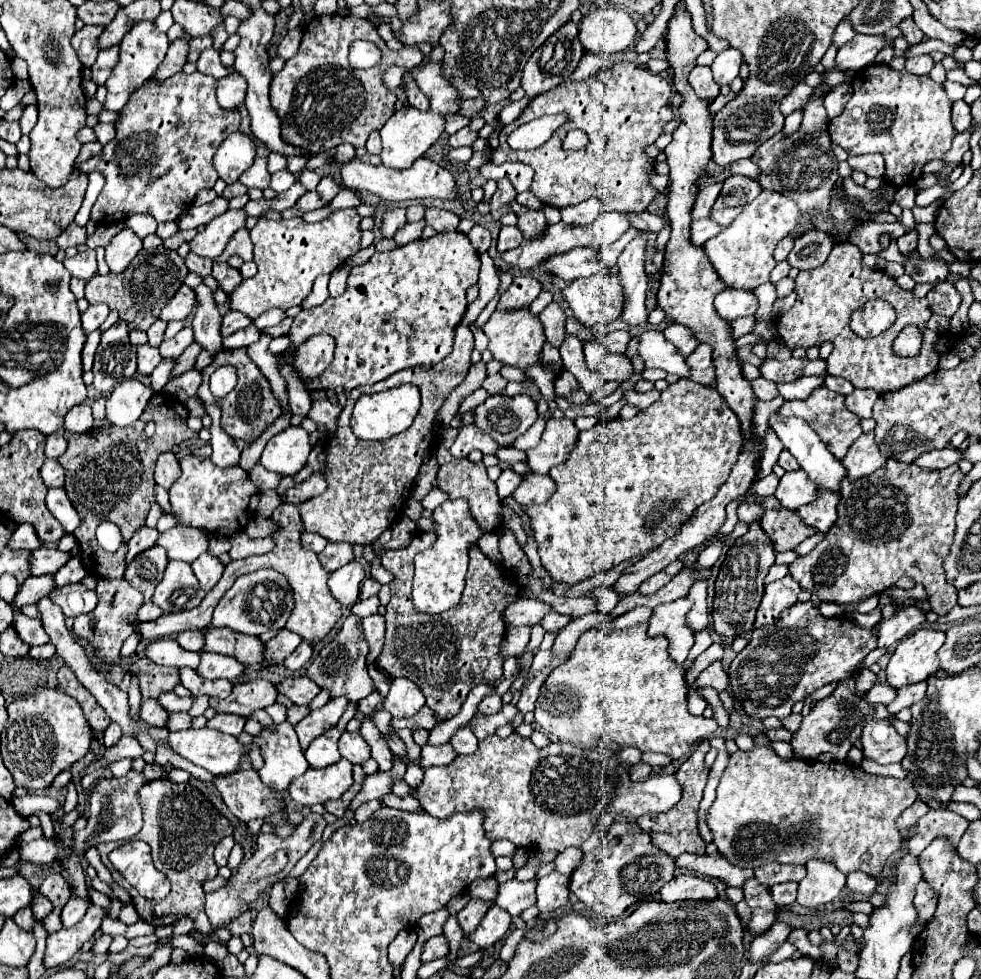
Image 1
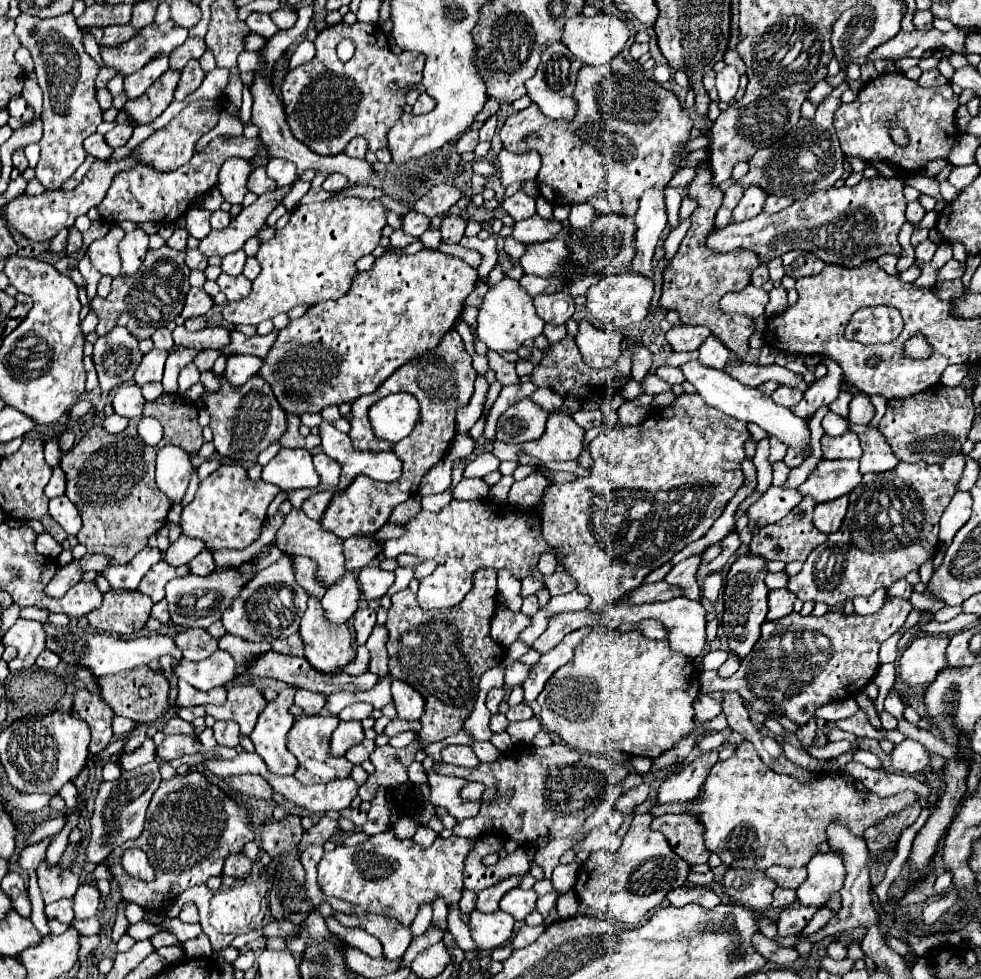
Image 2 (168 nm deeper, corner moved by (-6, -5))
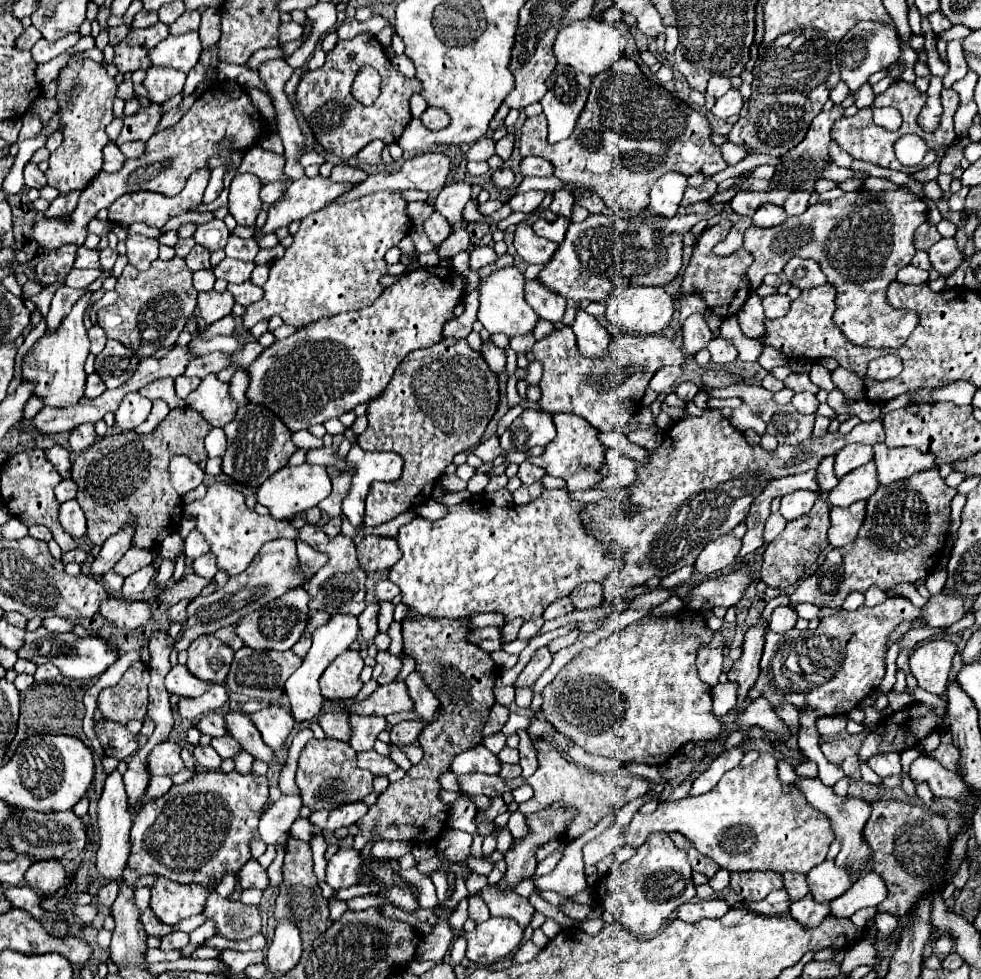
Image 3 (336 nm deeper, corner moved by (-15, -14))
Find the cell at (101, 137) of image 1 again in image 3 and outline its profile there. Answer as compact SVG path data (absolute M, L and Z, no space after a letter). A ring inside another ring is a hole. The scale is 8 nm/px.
M140 141L122 143L122 145L120 145L120 151L124 153L126 159L136 159L136 157L140 157L140 155L144 153L144 143L140 143Z

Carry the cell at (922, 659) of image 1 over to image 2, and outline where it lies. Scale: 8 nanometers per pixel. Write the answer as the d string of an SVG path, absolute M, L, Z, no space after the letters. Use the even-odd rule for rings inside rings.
M919 636L899 658L899 676L909 686L925 686L935 680L939 670L947 668L947 636Z

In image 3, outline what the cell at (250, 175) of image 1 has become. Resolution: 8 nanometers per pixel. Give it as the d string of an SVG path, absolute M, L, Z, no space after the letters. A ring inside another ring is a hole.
M282 181L264 183L262 189L260 189L260 199L262 199L264 203L272 205L272 203L276 203L276 201L282 197L284 191L286 191L286 183L282 183Z

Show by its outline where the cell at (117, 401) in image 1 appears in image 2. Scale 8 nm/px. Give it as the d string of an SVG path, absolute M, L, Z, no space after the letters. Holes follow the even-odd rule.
M135 384L121 386L113 394L113 408L119 416L139 418L143 412L143 404L145 404L145 398L141 394L141 388Z

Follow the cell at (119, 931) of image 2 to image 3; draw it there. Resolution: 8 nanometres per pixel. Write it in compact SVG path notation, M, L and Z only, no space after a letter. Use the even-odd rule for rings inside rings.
M141 887L134 890L134 901L137 907L144 911L149 907L150 902L150 889L148 887Z

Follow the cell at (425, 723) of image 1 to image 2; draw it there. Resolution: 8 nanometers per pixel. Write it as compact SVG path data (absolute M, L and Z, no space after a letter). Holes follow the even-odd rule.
M393 718L393 720L385 726L385 734L387 734L387 736L395 736L395 734L399 734L399 732L403 732L403 730L413 730L413 732L417 732L419 728L421 728L421 722L419 722L419 720L407 722L407 720L401 720L401 718Z

